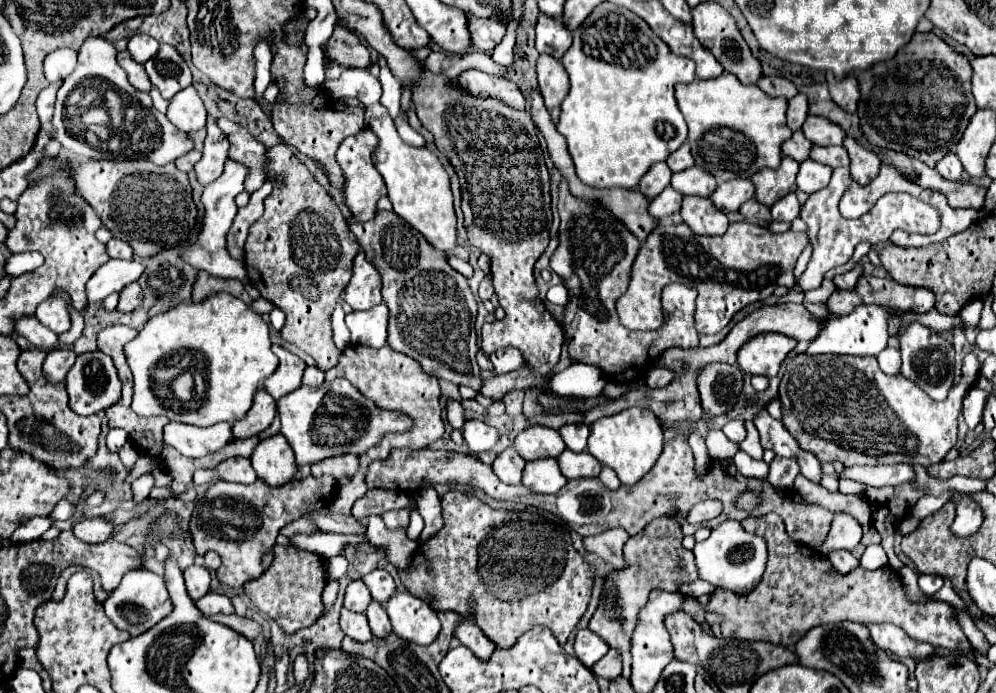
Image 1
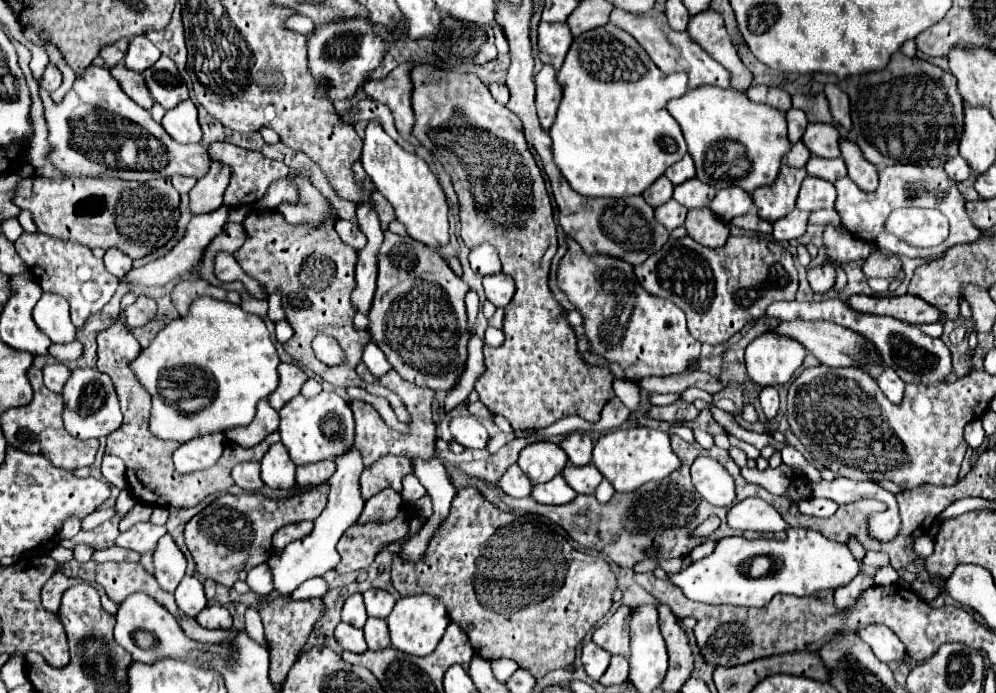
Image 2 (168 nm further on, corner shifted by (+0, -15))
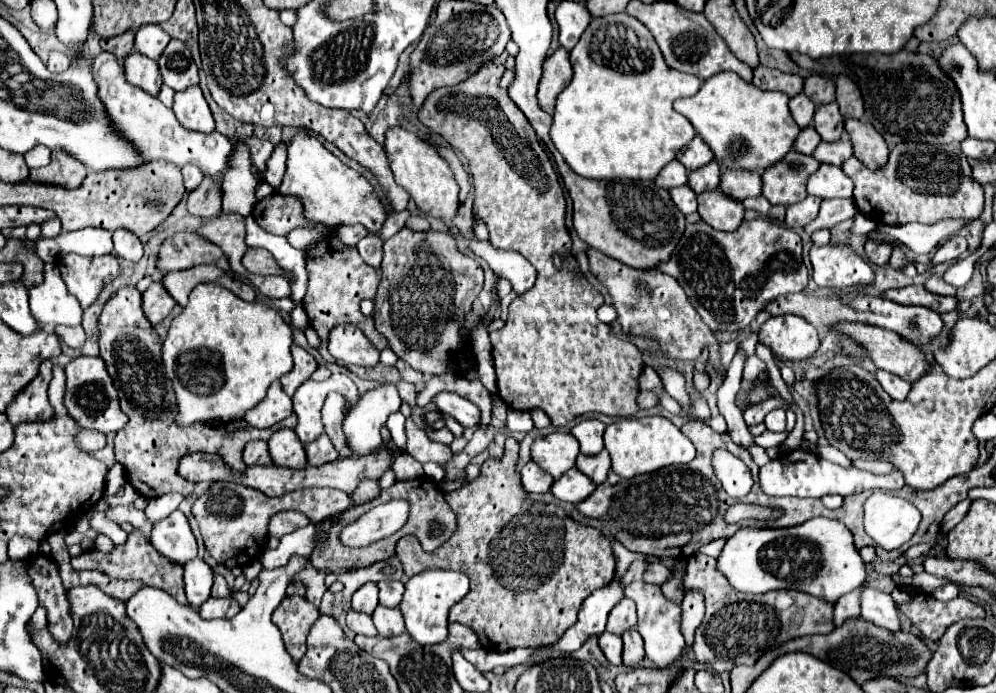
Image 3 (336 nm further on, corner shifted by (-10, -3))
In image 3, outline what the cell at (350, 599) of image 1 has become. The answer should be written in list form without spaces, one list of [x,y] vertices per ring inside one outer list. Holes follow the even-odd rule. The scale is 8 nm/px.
[[[366,583],[352,595],[352,609],[356,609],[356,611],[372,615],[376,605],[378,605],[378,587],[376,587],[376,583]]]

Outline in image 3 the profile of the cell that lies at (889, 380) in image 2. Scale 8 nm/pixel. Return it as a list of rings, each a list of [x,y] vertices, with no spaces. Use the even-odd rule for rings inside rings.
[[[876,371],[876,379],[880,381],[880,385],[890,393],[890,397],[894,397],[894,399],[904,399],[906,395],[908,395],[908,391],[910,391],[910,383],[904,383],[904,379],[900,379],[898,375],[892,375],[890,371]]]

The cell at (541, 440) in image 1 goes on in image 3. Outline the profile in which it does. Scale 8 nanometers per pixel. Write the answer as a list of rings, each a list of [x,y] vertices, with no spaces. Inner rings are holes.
[[[548,433],[532,443],[532,461],[558,479],[574,467],[580,449],[570,433]]]

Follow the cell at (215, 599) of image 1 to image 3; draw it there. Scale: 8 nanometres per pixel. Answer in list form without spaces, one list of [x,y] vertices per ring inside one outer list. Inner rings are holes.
[[[210,597],[200,609],[198,613],[204,619],[216,619],[216,617],[234,617],[240,611],[240,605],[236,599],[232,597],[224,597],[224,599],[214,599]]]

